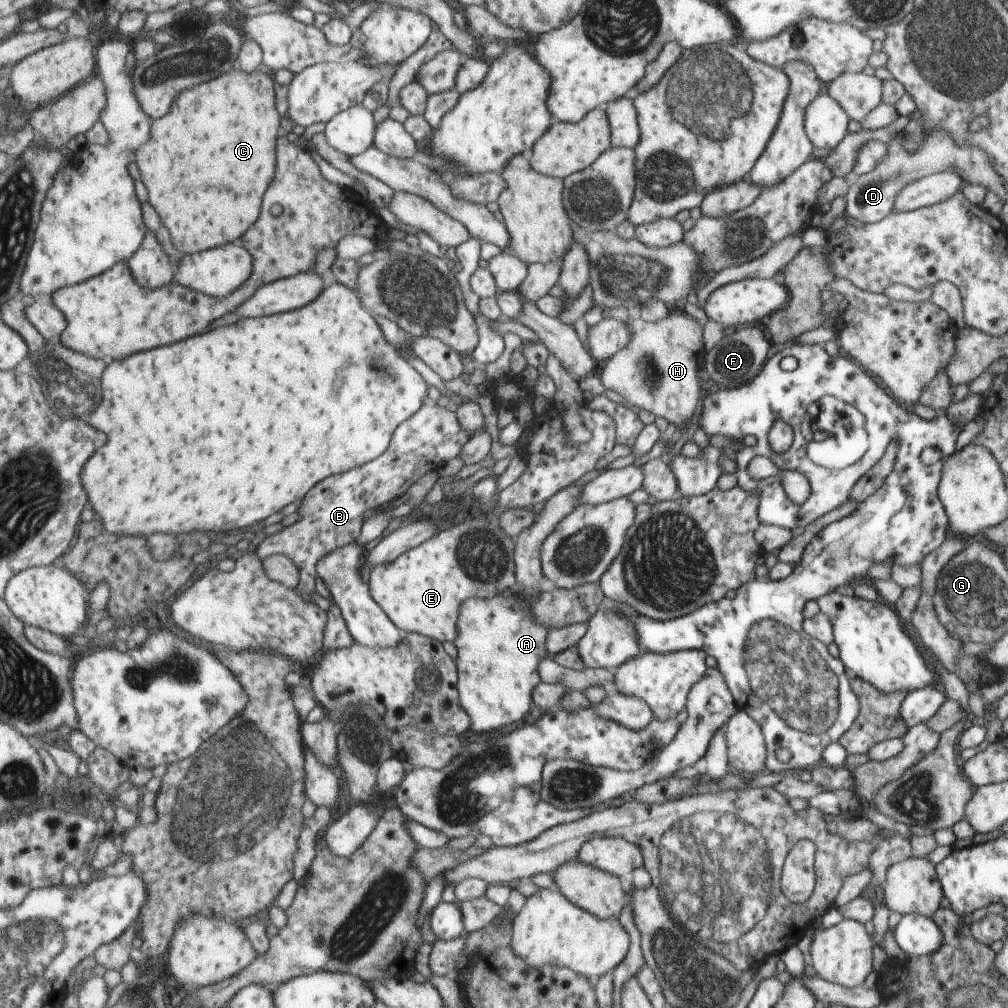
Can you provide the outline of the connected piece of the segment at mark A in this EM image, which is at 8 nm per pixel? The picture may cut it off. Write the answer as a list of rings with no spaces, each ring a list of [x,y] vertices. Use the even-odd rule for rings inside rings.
[[[510,589],[492,598],[472,598],[460,614],[460,638],[455,638],[459,658],[459,692],[461,703],[471,715],[472,732],[488,734],[520,722],[534,701],[534,690],[542,682],[539,664],[548,658],[547,636],[550,630],[535,619],[533,606]]]

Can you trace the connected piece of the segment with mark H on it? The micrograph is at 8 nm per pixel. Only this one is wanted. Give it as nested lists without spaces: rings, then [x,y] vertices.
[[[641,304],[628,307],[626,326],[632,334],[632,342],[600,365],[600,380],[606,390],[616,392],[638,409],[672,422],[682,434],[690,434],[684,430],[684,422],[694,414],[700,398],[698,354],[706,352],[702,325],[696,324],[696,320],[681,309],[673,310],[656,322],[645,321],[640,317],[641,307]]]

